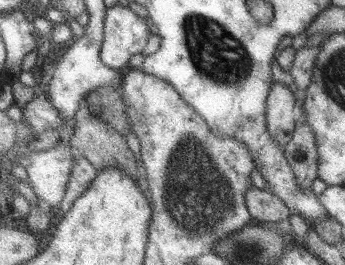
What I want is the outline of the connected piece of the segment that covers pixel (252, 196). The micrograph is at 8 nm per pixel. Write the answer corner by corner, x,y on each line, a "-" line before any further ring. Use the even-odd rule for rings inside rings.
250,187
244,193
244,201
248,207
248,213
252,215
252,219
258,221
270,221
270,223
278,223
290,217
290,209
272,193

